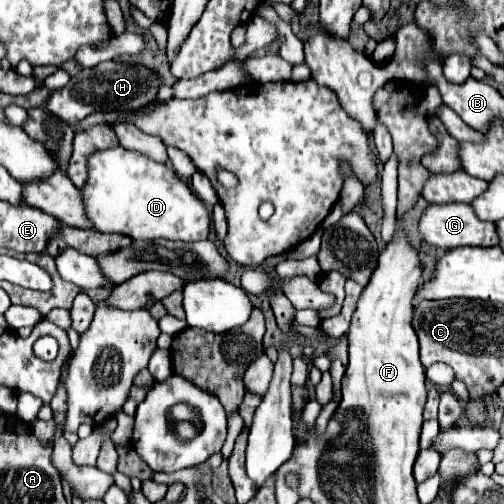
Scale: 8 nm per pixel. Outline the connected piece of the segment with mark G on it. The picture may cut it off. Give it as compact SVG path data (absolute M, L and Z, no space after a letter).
M447 203L447 205L429 205L423 211L419 221L419 231L423 239L435 247L443 247L445 251L457 247L493 247L499 243L499 235L495 223L481 221L471 205L465 203Z

